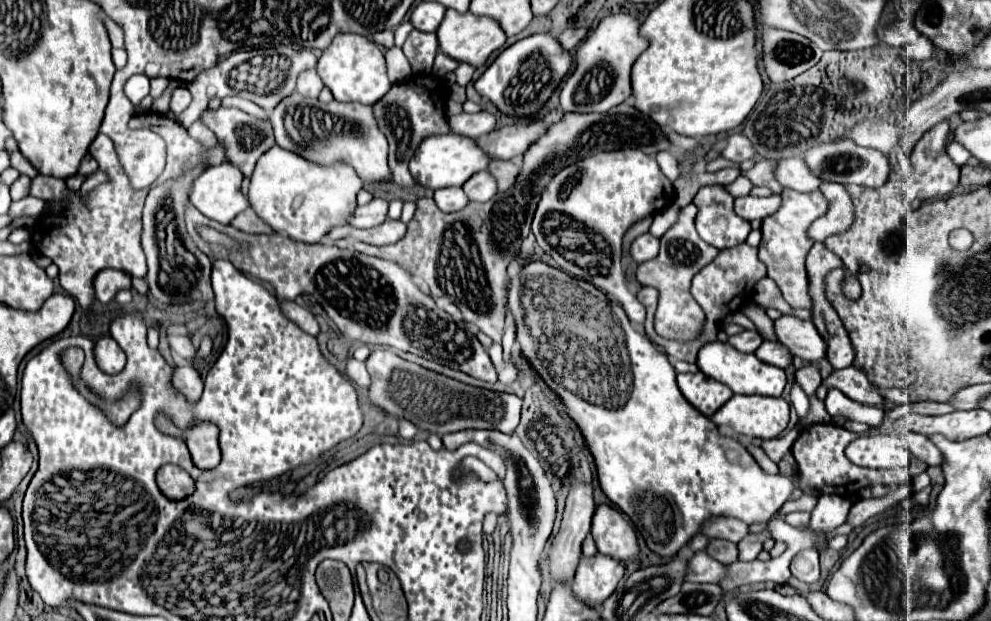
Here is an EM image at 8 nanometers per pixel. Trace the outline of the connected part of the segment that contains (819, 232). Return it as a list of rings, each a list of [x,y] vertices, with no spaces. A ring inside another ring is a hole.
[[[822,182],[820,192],[824,194],[824,198],[828,202],[828,212],[822,214],[820,218],[816,218],[812,222],[812,226],[808,228],[808,238],[814,242],[822,242],[826,236],[848,230],[850,222],[854,220],[850,196],[846,194],[842,184]]]

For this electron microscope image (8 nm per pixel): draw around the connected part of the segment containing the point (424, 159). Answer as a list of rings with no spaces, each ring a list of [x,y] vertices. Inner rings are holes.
[[[450,132],[450,134],[430,136],[422,140],[422,144],[418,146],[418,150],[410,160],[410,174],[416,180],[416,184],[426,186],[430,190],[438,190],[448,186],[462,186],[474,172],[486,170],[488,162],[490,162],[490,156],[486,156],[472,138]]]

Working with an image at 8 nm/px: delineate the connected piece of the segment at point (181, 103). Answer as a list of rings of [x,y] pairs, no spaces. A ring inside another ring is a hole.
[[[180,86],[180,88],[174,88],[174,90],[172,90],[170,110],[172,110],[174,114],[184,112],[184,110],[188,108],[188,104],[190,104],[190,102],[192,102],[192,96],[190,96],[190,92],[188,92],[184,86]]]

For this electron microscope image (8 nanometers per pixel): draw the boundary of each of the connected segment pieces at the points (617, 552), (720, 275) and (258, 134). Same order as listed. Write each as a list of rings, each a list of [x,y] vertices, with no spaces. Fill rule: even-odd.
[[[608,504],[596,508],[592,518],[592,536],[598,552],[616,560],[628,560],[640,552],[634,526],[620,510]]]
[[[746,242],[744,244],[738,244],[734,248],[726,248],[726,250],[720,250],[720,254],[708,264],[704,266],[694,278],[692,278],[690,292],[694,296],[694,300],[704,308],[704,314],[706,314],[706,324],[704,324],[704,330],[700,334],[698,340],[694,342],[674,342],[674,340],[666,340],[662,336],[658,336],[654,332],[654,326],[652,326],[652,320],[654,320],[654,312],[656,312],[656,306],[658,306],[658,290],[652,288],[652,286],[642,286],[640,292],[638,292],[638,300],[644,304],[646,308],[646,334],[648,338],[656,344],[656,346],[662,346],[662,350],[668,354],[668,358],[672,362],[676,360],[686,360],[686,362],[696,362],[696,354],[698,350],[708,344],[708,342],[714,342],[716,340],[716,332],[718,332],[718,324],[720,320],[732,312],[732,306],[738,306],[738,304],[744,304],[750,294],[754,292],[754,284],[758,280],[762,280],[766,276],[766,266],[760,262],[758,254],[756,254],[756,248],[748,246]]]
[[[220,106],[216,110],[212,108],[206,108],[202,114],[200,114],[200,120],[218,136],[218,140],[222,142],[224,150],[226,150],[226,160],[230,164],[234,164],[244,176],[250,176],[252,170],[254,170],[254,164],[256,160],[268,150],[272,148],[276,142],[274,142],[274,132],[268,124],[268,120],[254,120],[252,116],[248,116],[246,112],[242,110],[236,110],[236,108],[226,108],[226,106]]]

